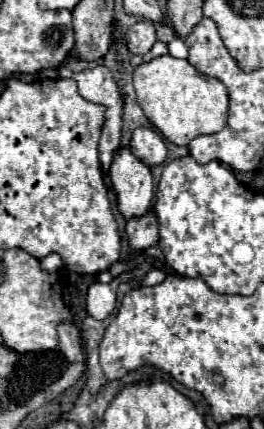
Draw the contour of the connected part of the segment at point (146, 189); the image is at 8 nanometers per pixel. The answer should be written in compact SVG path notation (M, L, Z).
M119 147L113 165L109 167L111 183L117 191L119 211L125 219L147 213L153 199L153 177L151 169L139 161L131 147Z

